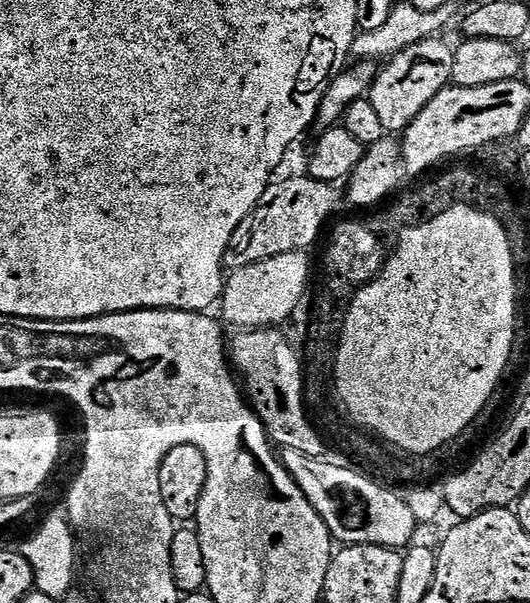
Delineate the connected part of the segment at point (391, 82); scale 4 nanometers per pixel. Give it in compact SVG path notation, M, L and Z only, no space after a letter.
M427 39L410 45L402 53L395 54L385 62L386 67L375 76L370 86L368 100L384 123L387 134L401 135L406 128L436 99L441 89L451 84L454 75L454 49L446 46L442 39Z

